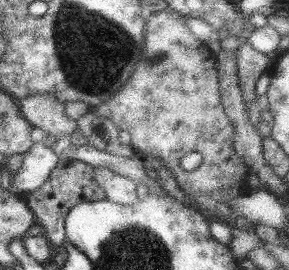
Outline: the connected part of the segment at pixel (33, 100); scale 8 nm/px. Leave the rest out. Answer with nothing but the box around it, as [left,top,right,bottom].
[16,93,77,137]

